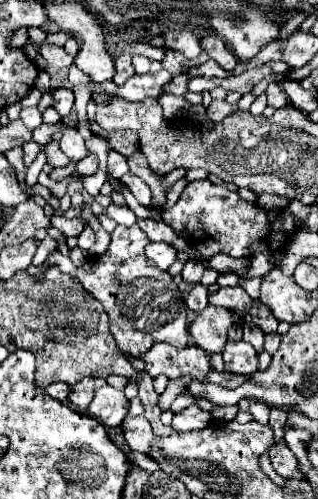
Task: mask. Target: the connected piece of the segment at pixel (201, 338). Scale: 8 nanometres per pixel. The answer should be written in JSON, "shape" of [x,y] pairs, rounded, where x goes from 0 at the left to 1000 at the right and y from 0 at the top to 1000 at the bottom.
{"shape":[[[651,615],[638,627],[613,631],[613,643],[594,655],[594,667],[638,703],[701,703],[714,683],[714,663],[733,651],[733,631],[708,615]]]}

